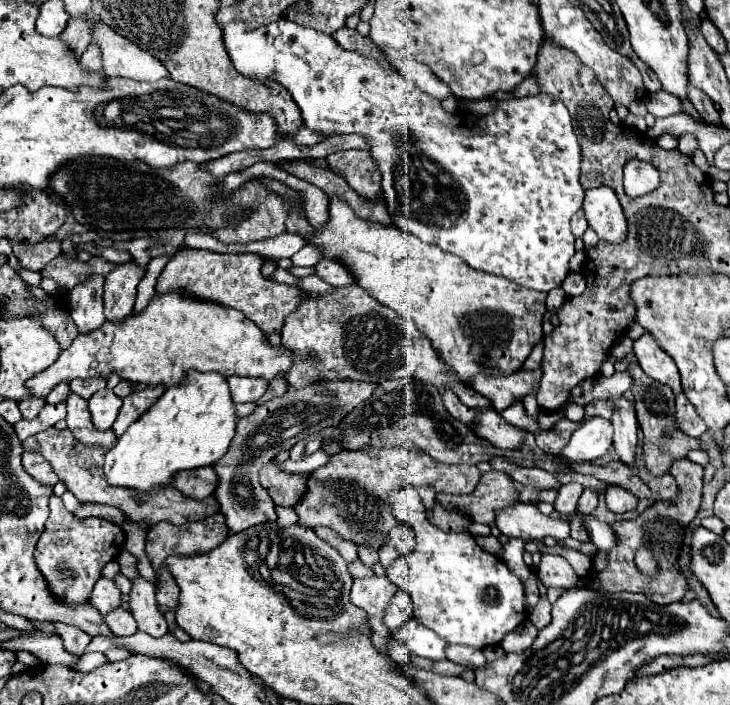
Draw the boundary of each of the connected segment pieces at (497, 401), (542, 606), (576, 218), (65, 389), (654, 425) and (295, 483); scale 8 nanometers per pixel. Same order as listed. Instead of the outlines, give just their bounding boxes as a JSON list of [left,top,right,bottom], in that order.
[[471,369,541,411],[529,599,551,629],[571,209,587,237],[47,381,71,403],[629,365,703,477],[259,463,307,507]]

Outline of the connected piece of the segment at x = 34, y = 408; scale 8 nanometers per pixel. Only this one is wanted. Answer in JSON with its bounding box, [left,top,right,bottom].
[19,399,45,419]

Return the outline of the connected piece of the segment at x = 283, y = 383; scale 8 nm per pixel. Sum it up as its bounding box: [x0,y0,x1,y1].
[257,377,289,405]

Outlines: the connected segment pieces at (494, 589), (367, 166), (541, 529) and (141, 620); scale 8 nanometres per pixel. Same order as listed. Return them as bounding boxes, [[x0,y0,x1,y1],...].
[[387,489,526,647],[327,149,383,201],[495,503,569,541],[129,573,167,637]]

